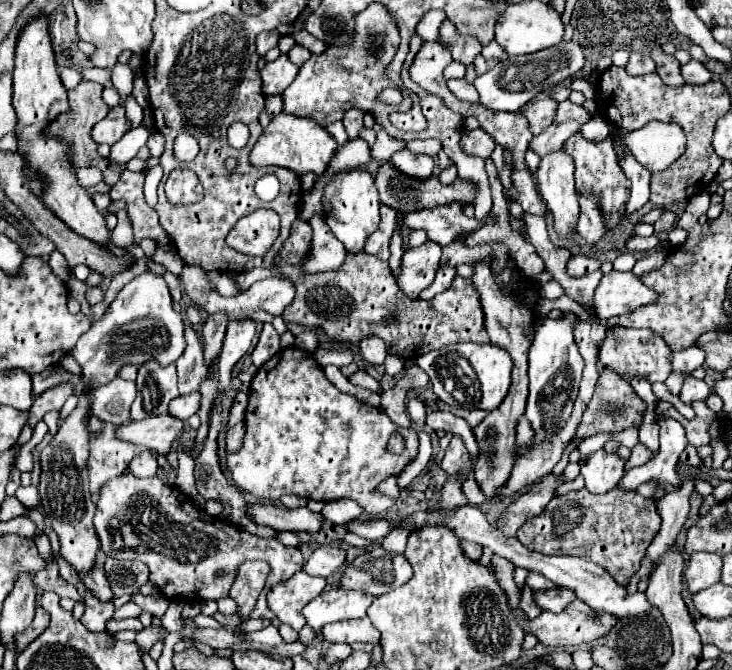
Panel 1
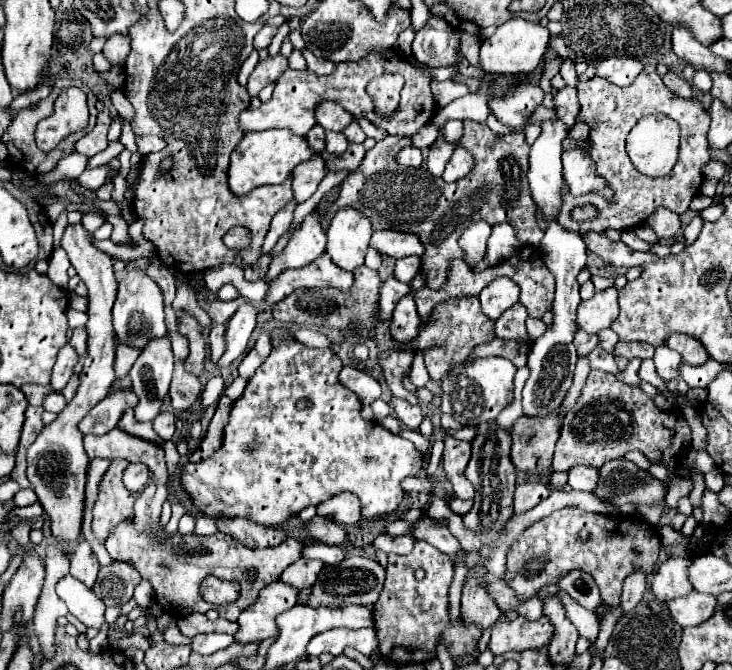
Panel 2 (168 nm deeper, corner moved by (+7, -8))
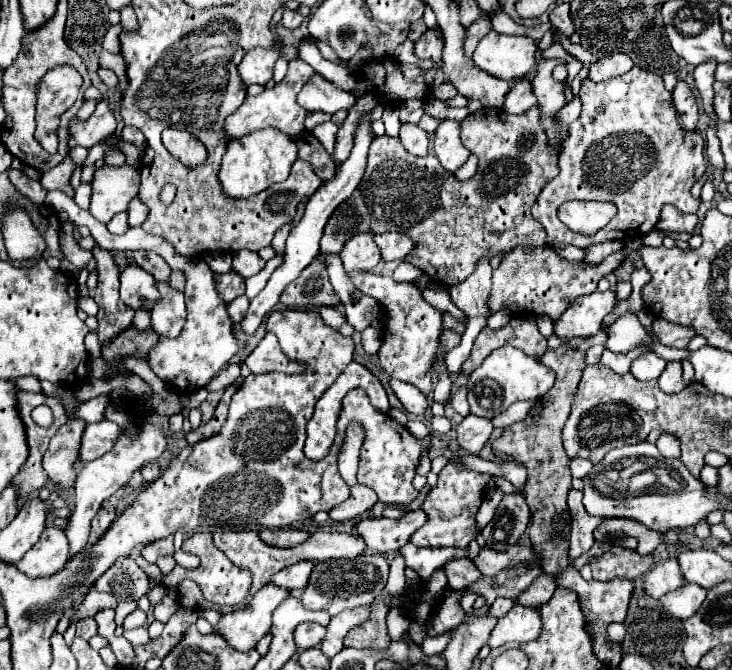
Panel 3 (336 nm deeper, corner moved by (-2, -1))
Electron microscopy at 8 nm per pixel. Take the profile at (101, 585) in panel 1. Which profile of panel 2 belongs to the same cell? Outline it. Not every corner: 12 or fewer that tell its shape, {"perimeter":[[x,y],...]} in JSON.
{"perimeter":[[88,542],[72,552],[70,574],[94,586],[98,560]]}

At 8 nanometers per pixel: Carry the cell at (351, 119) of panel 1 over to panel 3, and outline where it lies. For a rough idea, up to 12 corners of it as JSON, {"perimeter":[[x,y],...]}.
{"perimeter":[[313,73],[297,103],[307,111],[351,109],[355,97]]}

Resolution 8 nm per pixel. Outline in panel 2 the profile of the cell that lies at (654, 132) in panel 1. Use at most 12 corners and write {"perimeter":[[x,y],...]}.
{"perimeter":[[644,116],[626,140],[646,176],[666,176],[680,150],[680,126]]}

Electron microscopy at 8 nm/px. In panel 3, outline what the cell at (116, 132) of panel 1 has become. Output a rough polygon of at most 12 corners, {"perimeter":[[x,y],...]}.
{"perimeter":[[105,101],[89,119],[71,119],[69,135],[87,149],[115,133]]}

